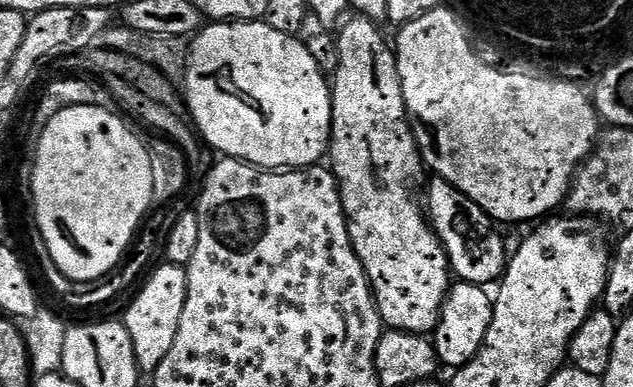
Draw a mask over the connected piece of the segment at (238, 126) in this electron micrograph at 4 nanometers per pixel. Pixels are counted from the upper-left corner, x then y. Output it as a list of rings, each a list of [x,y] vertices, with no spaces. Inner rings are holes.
[[[212,22],[209,25],[209,28],[207,25],[195,33],[191,41],[188,50],[188,72],[182,81],[187,111],[192,111],[191,119],[209,148],[225,157],[242,160],[245,164],[255,164],[257,168],[265,170],[295,170],[319,165],[323,161],[320,159],[323,156],[325,159],[329,151],[332,138],[332,90],[329,77],[320,69],[318,62],[314,62],[314,54],[310,54],[310,50],[306,50],[304,43],[296,36],[282,34],[282,30],[274,30],[263,22]]]

